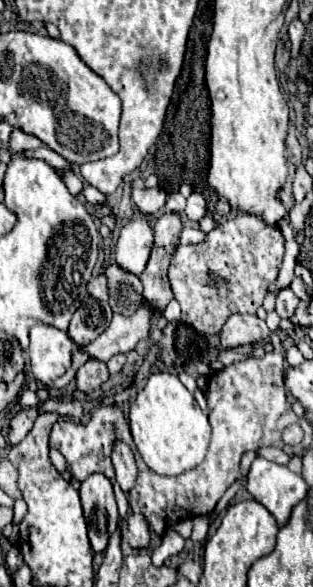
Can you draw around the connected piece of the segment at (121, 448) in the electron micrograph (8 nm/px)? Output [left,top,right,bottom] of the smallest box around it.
[112,440,136,492]

